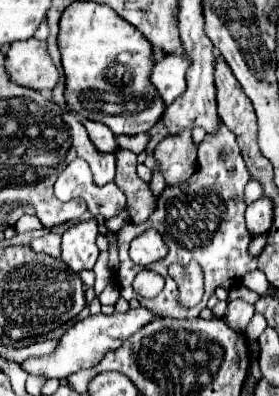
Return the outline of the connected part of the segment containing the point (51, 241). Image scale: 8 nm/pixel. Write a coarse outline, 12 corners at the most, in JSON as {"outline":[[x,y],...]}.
{"outline":[[58,234],[34,238],[30,246],[34,252],[58,258],[60,240]]}

